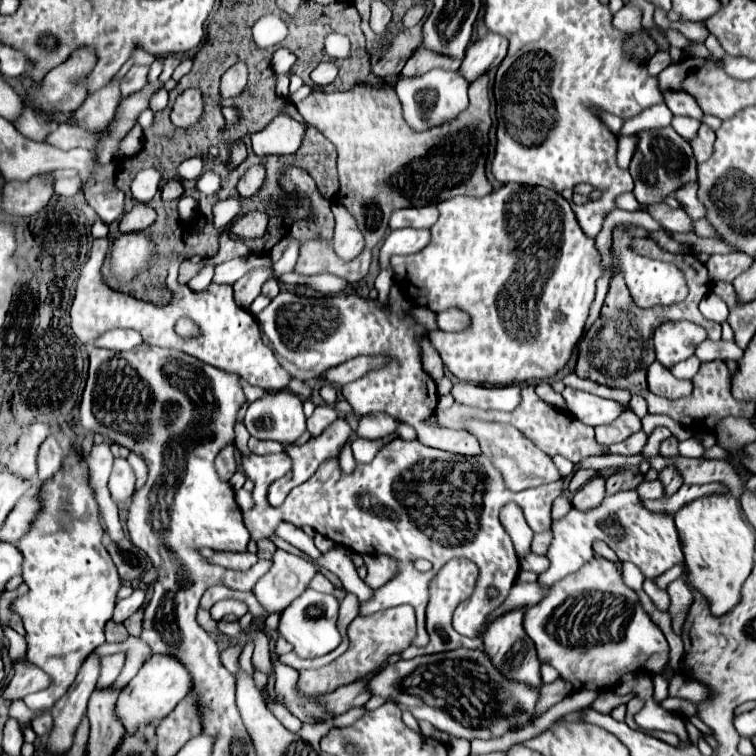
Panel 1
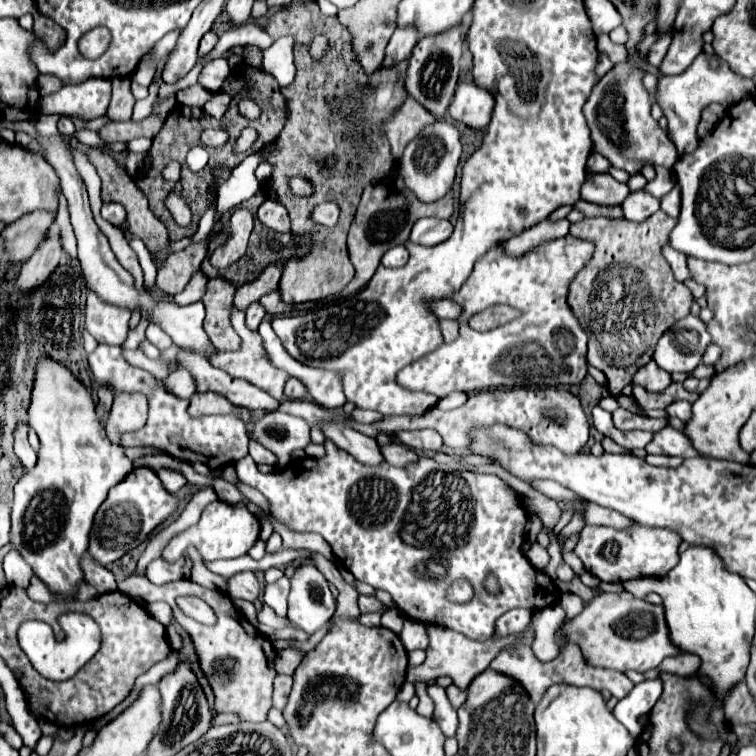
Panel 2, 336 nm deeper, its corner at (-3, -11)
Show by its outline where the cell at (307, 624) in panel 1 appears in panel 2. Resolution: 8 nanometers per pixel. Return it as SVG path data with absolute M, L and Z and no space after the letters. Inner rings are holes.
M301 566L291 578L289 620L307 634L313 634L333 618L335 598L329 590L327 578L313 566Z

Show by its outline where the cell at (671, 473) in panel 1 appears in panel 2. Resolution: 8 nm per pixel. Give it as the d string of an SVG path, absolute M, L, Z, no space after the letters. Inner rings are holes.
M665 426L659 432L653 432L653 440L645 446L647 454L667 454L667 456L699 456L695 448L689 444L687 436L683 436L673 426Z

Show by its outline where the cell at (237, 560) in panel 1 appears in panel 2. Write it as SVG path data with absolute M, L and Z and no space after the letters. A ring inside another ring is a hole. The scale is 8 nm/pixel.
M239 572L227 580L227 594L231 598L243 598L253 602L261 594L259 580L253 572Z

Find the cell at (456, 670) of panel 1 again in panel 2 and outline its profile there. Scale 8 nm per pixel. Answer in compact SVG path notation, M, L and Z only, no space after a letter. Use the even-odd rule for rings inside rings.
M451 684L451 686L447 688L447 696L449 696L453 708L459 708L459 706L465 702L465 698L467 698L467 694L465 694L463 690L459 690L455 684Z

